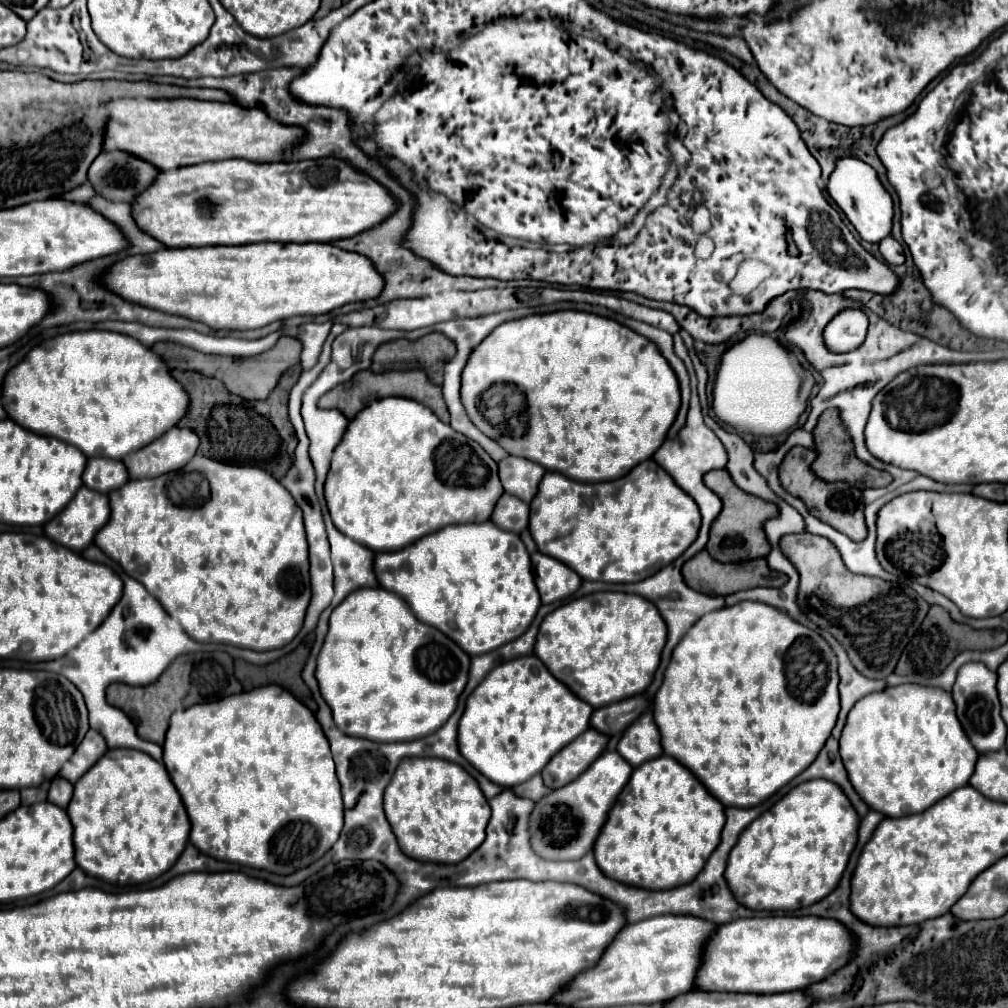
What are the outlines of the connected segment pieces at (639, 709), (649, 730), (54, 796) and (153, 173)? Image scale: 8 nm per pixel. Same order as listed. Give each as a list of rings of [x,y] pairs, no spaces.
[[[645,695],[629,697],[629,699],[623,699],[621,703],[595,709],[589,719],[589,727],[609,737],[619,735],[621,731],[625,731],[625,727],[629,727],[629,723],[633,723],[633,719],[645,713],[645,709],[647,709]]]
[[[651,713],[641,715],[621,737],[617,743],[619,755],[623,755],[631,767],[639,767],[641,763],[655,759],[663,753],[661,735],[653,721]]]
[[[55,777],[51,781],[51,789],[49,789],[49,795],[47,795],[47,801],[65,809],[69,805],[69,799],[73,795],[73,785],[61,777]]]
[[[101,153],[89,167],[89,181],[95,191],[111,201],[131,203],[157,177],[157,169],[131,153]]]

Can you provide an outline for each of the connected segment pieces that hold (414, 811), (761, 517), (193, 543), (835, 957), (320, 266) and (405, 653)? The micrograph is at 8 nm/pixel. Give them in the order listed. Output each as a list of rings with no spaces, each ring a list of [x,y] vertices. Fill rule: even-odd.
[[[407,757],[385,789],[383,809],[401,851],[427,863],[459,863],[469,857],[483,843],[491,817],[477,781],[457,763],[435,757]]]
[[[725,469],[719,471],[709,471],[703,477],[703,483],[721,499],[723,509],[719,513],[719,517],[713,521],[711,531],[709,531],[709,541],[707,541],[707,551],[713,559],[721,561],[721,563],[733,563],[733,561],[741,561],[741,559],[759,559],[759,557],[767,557],[769,553],[769,543],[763,531],[763,523],[771,517],[777,515],[777,507],[755,497],[749,495],[745,491],[741,491],[731,475]]]
[[[195,455],[183,469],[171,471],[165,475],[159,475],[157,479],[137,479],[125,483],[125,487],[109,493],[109,505],[111,505],[111,517],[109,523],[95,535],[95,545],[111,557],[115,563],[123,567],[125,573],[129,573],[133,579],[145,585],[149,593],[155,595],[155,599],[161,603],[161,607],[181,623],[185,633],[199,641],[199,643],[223,643],[233,647],[243,647],[251,651],[271,651],[285,647],[303,627],[305,611],[311,601],[311,585],[309,585],[309,553],[307,553],[307,539],[303,529],[303,515],[297,507],[295,499],[289,495],[289,491],[275,481],[269,473],[265,473],[259,467],[237,467],[237,465],[225,465],[201,455]]]
[[[751,917],[737,919],[717,927],[717,935],[705,943],[705,963],[697,971],[695,987],[701,991],[729,991],[729,993],[785,993],[801,991],[817,981],[823,981],[853,955],[853,935],[835,919],[821,917]]]
[[[253,243],[253,245],[237,245],[237,247],[159,249],[159,251],[147,253],[147,255],[129,255],[129,257],[117,261],[113,265],[113,271],[105,271],[105,287],[109,287],[109,291],[117,291],[117,295],[121,295],[123,299],[133,299],[135,303],[141,303],[141,307],[153,307],[157,311],[165,311],[165,313],[181,315],[181,317],[187,317],[193,321],[201,321],[201,323],[213,327],[215,331],[219,331],[219,329],[245,331],[245,329],[261,329],[273,321],[285,321],[295,315],[321,315],[321,313],[329,313],[345,303],[375,299],[383,289],[383,281],[381,281],[381,275],[377,275],[377,271],[373,271],[373,263],[369,263],[369,259],[365,259],[363,255],[341,251],[341,249],[325,245],[325,243],[289,243],[289,245],[287,243]]]
[[[377,587],[377,589],[361,589],[361,591],[353,591],[353,595],[347,595],[331,613],[329,619],[329,633],[325,637],[325,643],[317,655],[317,669],[315,669],[315,677],[319,681],[319,689],[321,695],[325,699],[325,703],[329,703],[331,711],[333,711],[333,719],[337,723],[337,727],[341,727],[341,731],[345,731],[345,735],[357,735],[363,739],[373,739],[373,741],[409,741],[409,739],[419,739],[425,737],[429,733],[435,733],[455,711],[457,707],[457,697],[461,695],[465,683],[467,683],[467,671],[469,671],[469,655],[465,655],[465,651],[461,651],[461,647],[457,647],[457,643],[453,643],[449,637],[441,635],[439,631],[431,629],[429,625],[421,623],[407,607],[407,603]]]

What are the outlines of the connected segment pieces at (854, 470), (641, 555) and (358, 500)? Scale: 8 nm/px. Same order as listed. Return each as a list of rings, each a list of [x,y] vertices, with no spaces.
[[[827,409],[821,413],[815,429],[813,429],[813,443],[817,451],[817,459],[811,463],[811,471],[815,471],[817,477],[825,481],[847,481],[853,483],[859,489],[869,489],[869,487],[885,487],[891,483],[891,475],[885,471],[875,471],[867,463],[859,461],[853,453],[853,445],[849,443],[849,437],[845,429],[839,423],[839,411],[837,409]]]
[[[651,459],[633,467],[629,475],[607,483],[579,483],[561,473],[545,473],[529,509],[529,531],[541,553],[561,559],[561,563],[573,567],[585,581],[605,583],[637,583],[657,573],[661,567],[673,563],[673,559],[697,539],[701,525],[697,503],[693,503],[693,499],[673,483],[669,473]]]
[[[385,397],[385,399],[375,399],[371,401],[365,409],[361,409],[357,413],[357,417],[347,425],[339,445],[335,447],[333,451],[333,457],[331,457],[331,467],[329,467],[329,473],[327,473],[327,479],[325,479],[325,501],[327,501],[327,507],[329,507],[329,515],[331,515],[331,521],[333,525],[343,533],[343,535],[349,535],[353,541],[369,547],[373,553],[379,553],[379,551],[397,551],[397,549],[403,549],[407,547],[409,543],[421,539],[423,535],[429,535],[433,531],[439,531],[441,527],[445,525],[453,525],[453,523],[471,523],[471,521],[487,521],[493,513],[493,507],[497,503],[497,499],[503,495],[503,487],[501,487],[501,481],[499,481],[499,475],[497,475],[497,463],[479,447],[479,443],[467,439],[465,435],[453,431],[449,425],[441,423],[433,411],[429,411],[429,407],[417,403],[417,401],[411,401],[411,399],[405,399],[405,397]]]

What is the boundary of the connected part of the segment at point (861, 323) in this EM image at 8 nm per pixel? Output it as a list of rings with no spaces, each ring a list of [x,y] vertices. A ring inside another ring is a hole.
[[[847,309],[839,313],[825,329],[825,345],[831,351],[847,353],[859,347],[867,335],[867,317],[861,309]]]

